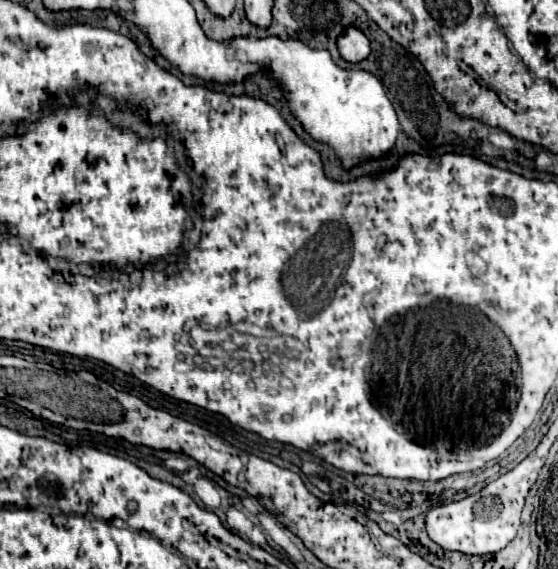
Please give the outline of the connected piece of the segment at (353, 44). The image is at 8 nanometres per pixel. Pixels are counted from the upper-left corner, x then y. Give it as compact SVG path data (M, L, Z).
M350 26L338 38L338 50L340 50L340 54L342 54L344 60L348 60L348 62L360 62L360 60L364 60L370 54L370 42L368 42L366 34L360 28Z

